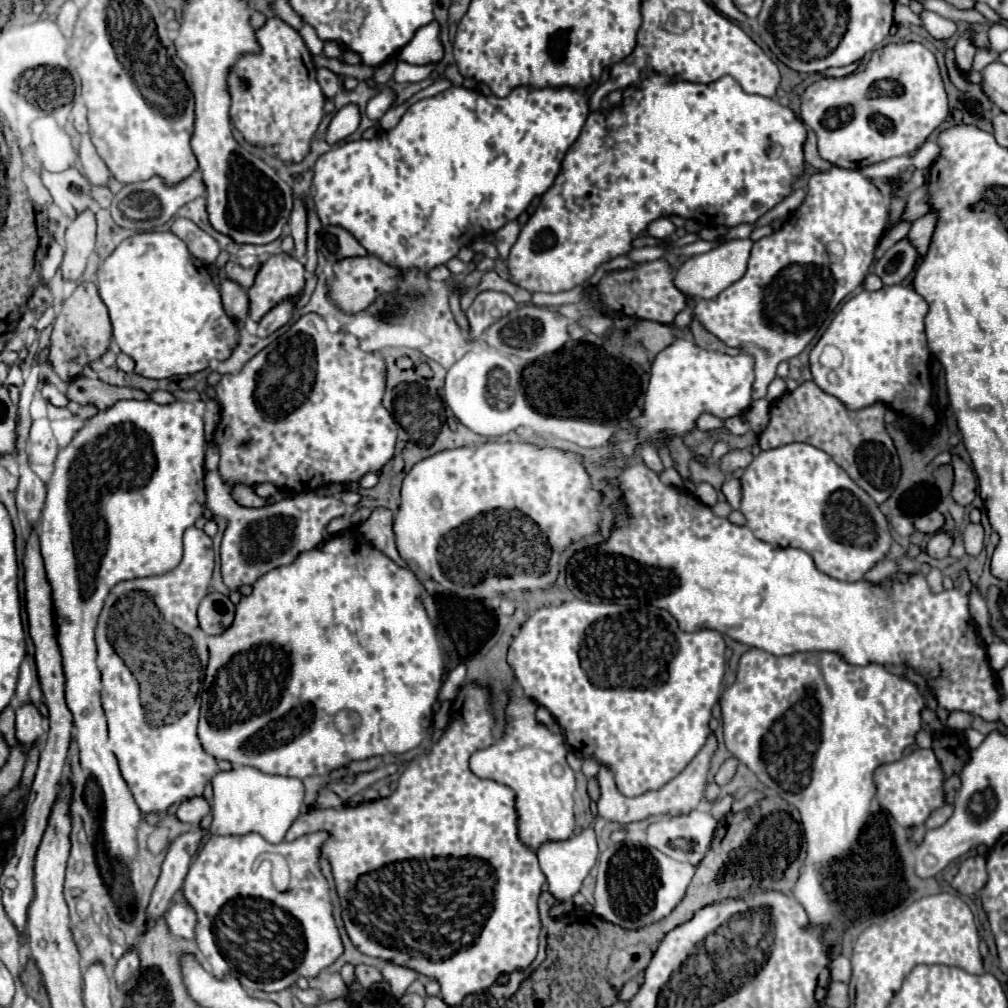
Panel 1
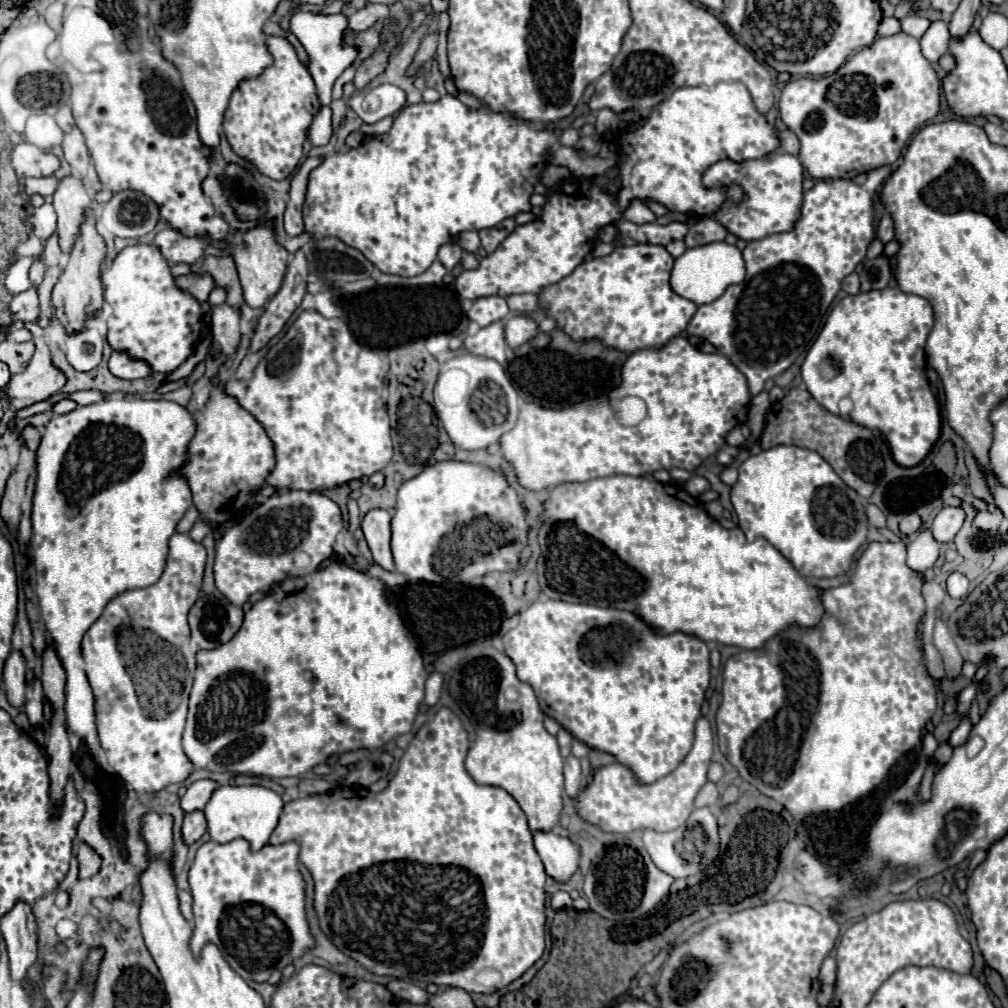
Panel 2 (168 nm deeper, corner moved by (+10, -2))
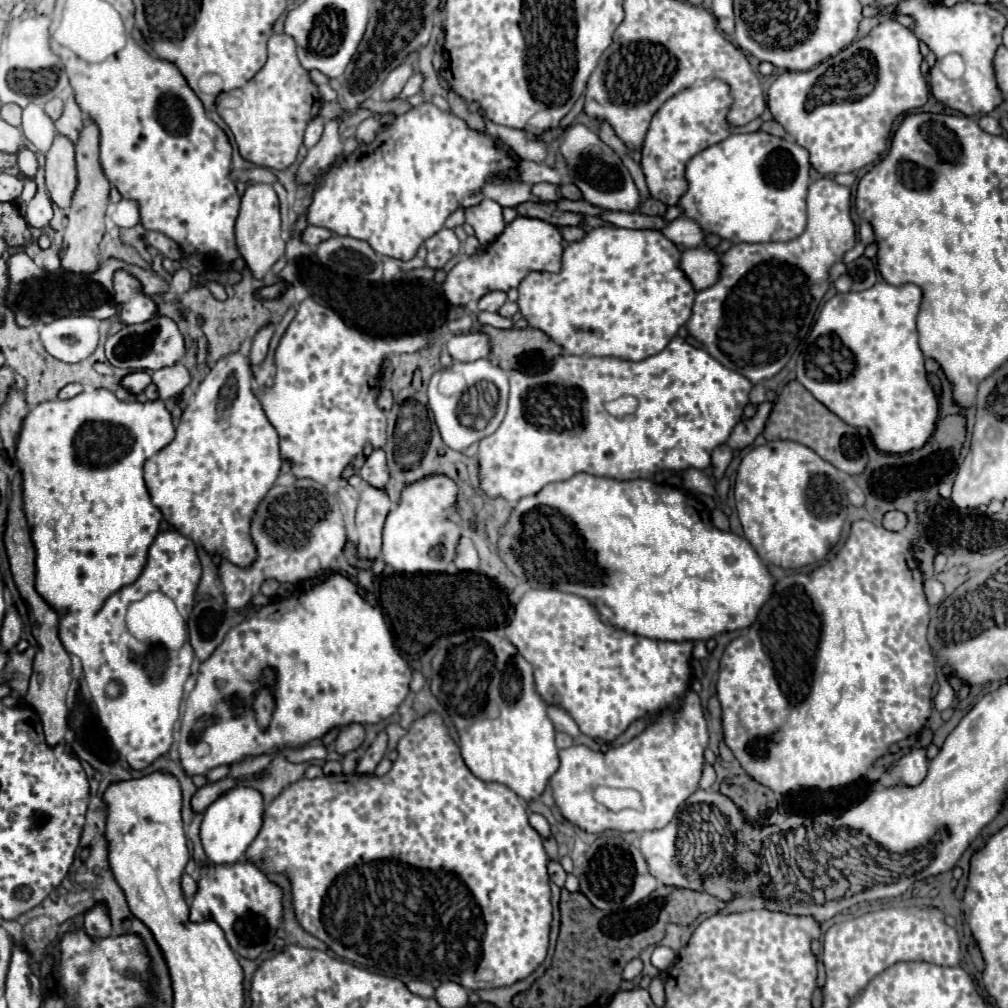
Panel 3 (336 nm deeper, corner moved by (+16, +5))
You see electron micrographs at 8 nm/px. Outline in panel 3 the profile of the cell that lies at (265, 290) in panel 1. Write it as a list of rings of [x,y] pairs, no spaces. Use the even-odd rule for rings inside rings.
[[[252,183],[246,187],[242,195],[240,215],[236,219],[236,241],[246,265],[252,269],[256,279],[262,279],[268,269],[284,255],[286,241],[280,237],[280,203],[272,185]]]

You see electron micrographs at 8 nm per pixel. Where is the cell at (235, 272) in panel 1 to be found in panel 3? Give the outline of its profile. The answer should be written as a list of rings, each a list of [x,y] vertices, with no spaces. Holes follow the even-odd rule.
[[[22,251],[10,255],[8,259],[8,291],[6,291],[6,307],[14,313],[16,323],[20,327],[30,327],[36,321],[42,323],[50,323],[58,317],[66,317],[66,315],[90,315],[96,319],[110,319],[112,315],[116,315],[118,305],[112,301],[114,295],[114,273],[116,271],[126,271],[132,277],[136,277],[140,281],[140,289],[144,295],[158,295],[162,291],[168,289],[168,283],[164,279],[160,279],[158,275],[144,271],[136,265],[118,261],[118,259],[108,259],[104,261],[94,273],[72,273],[66,269],[58,269],[56,273],[46,273],[42,271],[34,259]]]

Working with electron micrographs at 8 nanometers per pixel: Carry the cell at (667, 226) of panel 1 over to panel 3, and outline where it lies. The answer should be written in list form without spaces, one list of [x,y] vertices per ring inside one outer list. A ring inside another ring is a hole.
[[[576,123],[566,129],[566,135],[560,143],[560,153],[564,157],[564,167],[566,167],[566,181],[574,183],[584,199],[592,205],[598,205],[602,209],[610,211],[636,211],[640,203],[640,193],[624,167],[622,159],[616,155],[614,149],[610,149],[598,133],[594,133],[590,127],[584,123]]]

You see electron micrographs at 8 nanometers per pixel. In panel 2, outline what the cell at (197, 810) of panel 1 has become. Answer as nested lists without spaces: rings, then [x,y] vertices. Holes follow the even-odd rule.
[[[198,780],[194,784],[188,786],[186,794],[180,798],[180,808],[190,814],[190,812],[196,812],[196,810],[204,810],[206,802],[210,800],[212,796],[212,790],[216,788],[218,784],[212,782],[212,780]]]

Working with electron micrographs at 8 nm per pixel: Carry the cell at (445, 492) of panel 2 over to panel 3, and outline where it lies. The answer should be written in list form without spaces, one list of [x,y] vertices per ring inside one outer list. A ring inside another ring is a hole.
[[[432,475],[408,485],[402,491],[398,507],[386,517],[382,545],[384,563],[400,573],[454,573],[456,567],[452,559],[462,535],[462,525],[452,517],[456,493],[456,485],[446,475]]]

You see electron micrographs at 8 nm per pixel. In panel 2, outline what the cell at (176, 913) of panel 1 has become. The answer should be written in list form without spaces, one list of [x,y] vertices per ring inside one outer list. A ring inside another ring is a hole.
[[[178,892],[178,900],[180,900],[180,912],[182,916],[192,922],[192,896],[190,892]]]

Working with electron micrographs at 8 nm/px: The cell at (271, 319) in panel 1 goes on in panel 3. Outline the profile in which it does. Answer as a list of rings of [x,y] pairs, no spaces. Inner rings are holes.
[[[266,325],[266,327],[262,327],[258,331],[258,335],[256,335],[254,343],[252,343],[252,351],[250,351],[250,361],[252,361],[254,369],[258,369],[262,365],[262,361],[266,359],[272,333],[274,333],[274,325]]]

